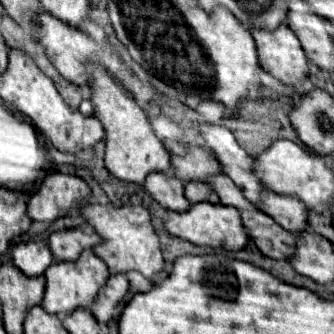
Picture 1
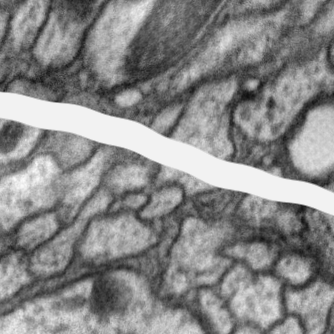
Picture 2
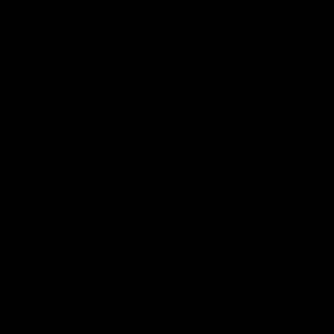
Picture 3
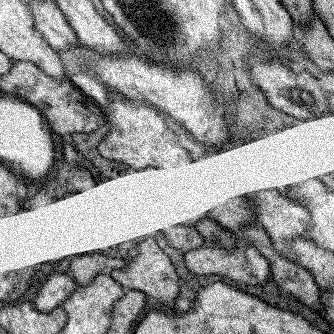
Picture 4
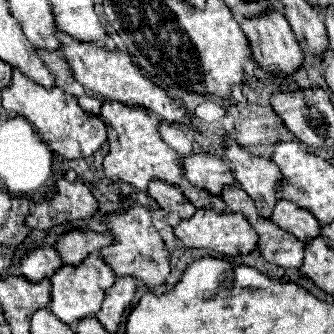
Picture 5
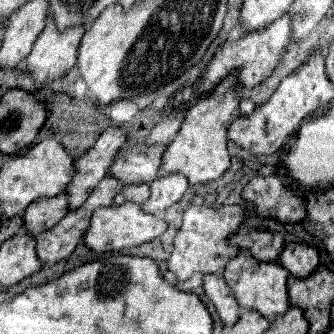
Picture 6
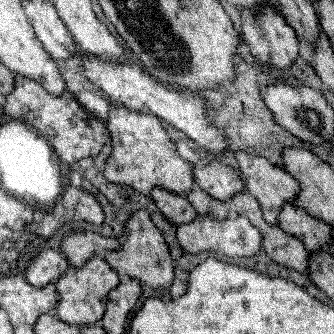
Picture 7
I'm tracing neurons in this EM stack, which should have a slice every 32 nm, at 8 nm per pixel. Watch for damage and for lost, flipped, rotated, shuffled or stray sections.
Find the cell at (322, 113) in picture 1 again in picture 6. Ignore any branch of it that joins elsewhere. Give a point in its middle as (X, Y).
(16, 122)

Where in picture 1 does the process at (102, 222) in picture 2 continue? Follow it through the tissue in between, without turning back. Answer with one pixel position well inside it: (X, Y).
(204, 225)

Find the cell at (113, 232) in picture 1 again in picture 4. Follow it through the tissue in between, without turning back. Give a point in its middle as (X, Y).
(150, 273)

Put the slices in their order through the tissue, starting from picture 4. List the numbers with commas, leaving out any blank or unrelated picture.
4, 7, 5, 2, 6, 1

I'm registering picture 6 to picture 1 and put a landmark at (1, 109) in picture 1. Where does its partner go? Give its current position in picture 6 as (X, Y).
(332, 109)

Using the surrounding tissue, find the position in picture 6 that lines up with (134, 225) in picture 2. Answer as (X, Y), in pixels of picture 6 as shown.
(136, 219)

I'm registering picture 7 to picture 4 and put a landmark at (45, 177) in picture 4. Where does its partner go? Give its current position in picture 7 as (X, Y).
(53, 205)

